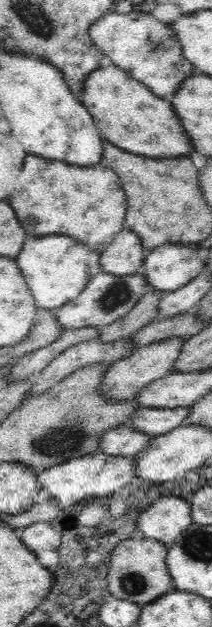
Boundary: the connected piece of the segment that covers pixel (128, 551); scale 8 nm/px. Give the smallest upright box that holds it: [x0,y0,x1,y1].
[108,538,174,605]

